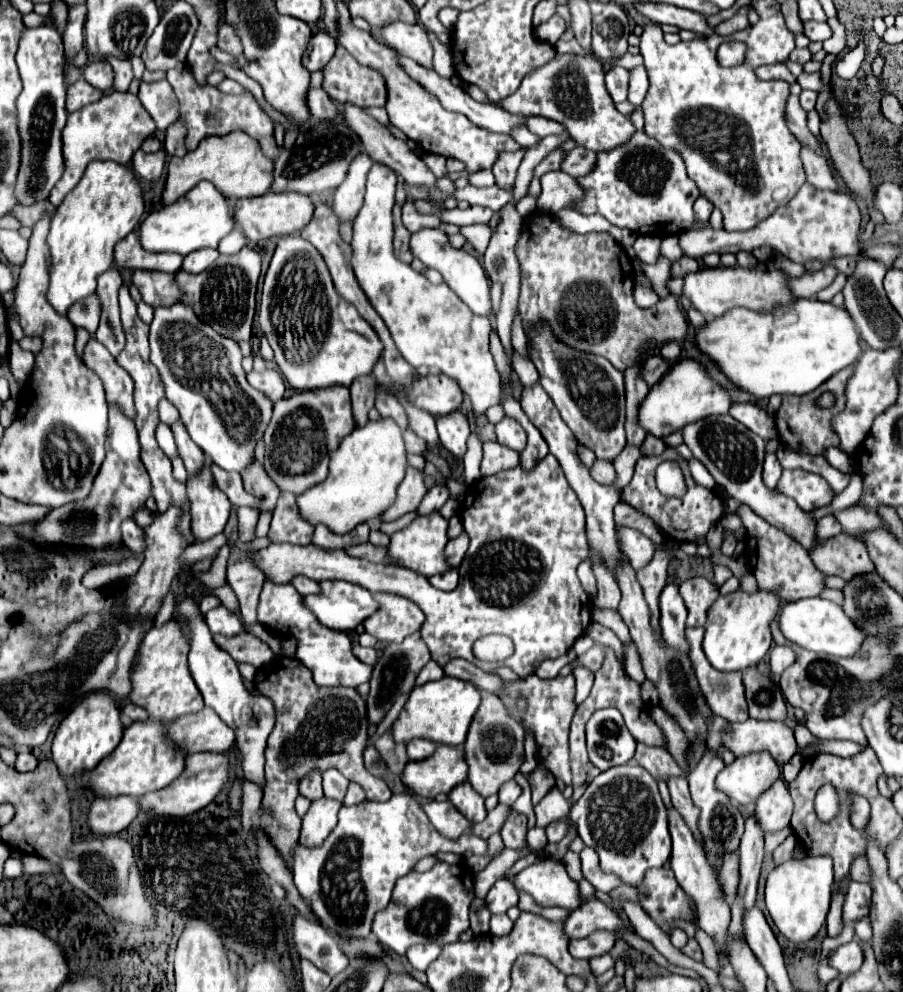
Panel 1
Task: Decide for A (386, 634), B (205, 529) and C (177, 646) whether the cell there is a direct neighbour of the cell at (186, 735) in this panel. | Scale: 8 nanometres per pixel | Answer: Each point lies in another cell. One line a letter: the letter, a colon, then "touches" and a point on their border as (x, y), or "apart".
A: apart
B: apart
C: touches (187, 714)

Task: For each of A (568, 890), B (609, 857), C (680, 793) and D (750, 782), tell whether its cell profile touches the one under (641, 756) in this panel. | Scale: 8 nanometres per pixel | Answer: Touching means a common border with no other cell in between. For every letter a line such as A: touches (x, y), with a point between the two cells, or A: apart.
A: apart
B: touches (645, 769)
C: touches (675, 775)
D: apart

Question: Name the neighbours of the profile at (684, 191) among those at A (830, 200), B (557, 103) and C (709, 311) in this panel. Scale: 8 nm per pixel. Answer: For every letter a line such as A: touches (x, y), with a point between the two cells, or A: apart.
A: touches (687, 229)
B: touches (620, 145)
C: apart

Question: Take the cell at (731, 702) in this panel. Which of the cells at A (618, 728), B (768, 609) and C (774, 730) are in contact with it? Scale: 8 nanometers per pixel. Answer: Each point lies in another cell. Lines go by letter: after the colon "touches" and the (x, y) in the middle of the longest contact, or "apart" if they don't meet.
A: apart
B: touches (707, 658)
C: touches (739, 721)

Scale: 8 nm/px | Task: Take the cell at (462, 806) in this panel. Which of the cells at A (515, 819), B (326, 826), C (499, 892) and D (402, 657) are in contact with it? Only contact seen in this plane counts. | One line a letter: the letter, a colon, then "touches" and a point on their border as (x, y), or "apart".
A: apart
B: apart
C: apart
D: apart

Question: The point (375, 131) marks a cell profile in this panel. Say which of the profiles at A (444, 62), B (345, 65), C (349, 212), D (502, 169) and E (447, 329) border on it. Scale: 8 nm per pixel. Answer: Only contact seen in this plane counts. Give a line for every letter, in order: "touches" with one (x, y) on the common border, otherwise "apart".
A: apart
B: touches (354, 103)
C: touches (369, 156)
D: apart
E: touches (387, 166)

